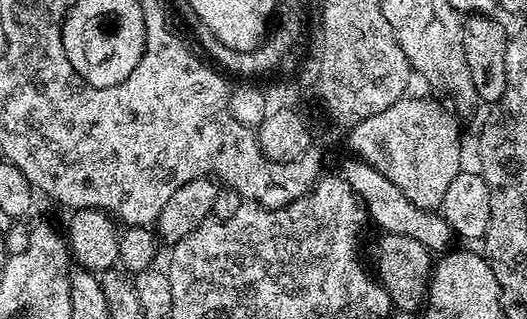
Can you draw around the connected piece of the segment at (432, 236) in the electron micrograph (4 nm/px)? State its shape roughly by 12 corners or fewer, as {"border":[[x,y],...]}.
{"border":[[351,156],[341,176],[382,233],[446,251],[443,215],[417,208],[381,172]]}

